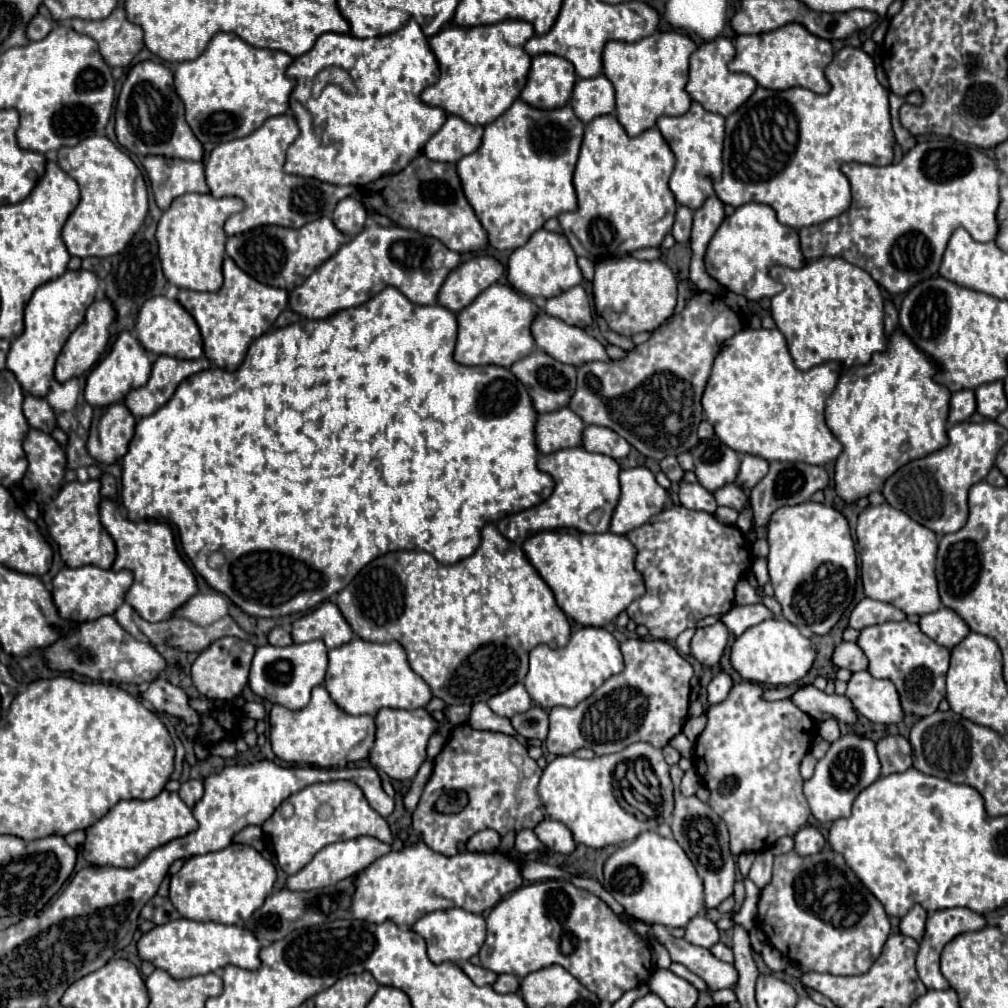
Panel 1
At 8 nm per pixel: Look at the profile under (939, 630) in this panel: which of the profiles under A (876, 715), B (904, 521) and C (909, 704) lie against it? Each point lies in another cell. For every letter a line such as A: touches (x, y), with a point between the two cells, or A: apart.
A: apart
B: touches (931, 611)
C: touches (932, 639)

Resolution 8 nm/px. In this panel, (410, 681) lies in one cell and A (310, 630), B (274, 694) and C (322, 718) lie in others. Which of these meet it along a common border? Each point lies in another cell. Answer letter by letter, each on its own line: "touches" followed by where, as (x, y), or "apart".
A: touches (341, 645)
B: touches (326, 668)
C: touches (340, 707)

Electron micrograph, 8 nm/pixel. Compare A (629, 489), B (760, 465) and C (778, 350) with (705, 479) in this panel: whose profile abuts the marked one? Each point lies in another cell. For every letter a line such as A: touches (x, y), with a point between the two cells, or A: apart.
A: apart
B: touches (739, 468)
C: touches (727, 445)

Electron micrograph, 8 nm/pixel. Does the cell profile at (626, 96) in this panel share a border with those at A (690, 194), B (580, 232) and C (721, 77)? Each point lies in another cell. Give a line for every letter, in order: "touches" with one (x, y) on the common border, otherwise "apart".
A: touches (673, 115)
B: touches (626, 131)
C: touches (688, 72)

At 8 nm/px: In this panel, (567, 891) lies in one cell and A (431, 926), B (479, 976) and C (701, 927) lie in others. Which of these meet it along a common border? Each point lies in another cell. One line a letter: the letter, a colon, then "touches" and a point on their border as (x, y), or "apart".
A: touches (485, 934)
B: touches (489, 969)
C: apart

